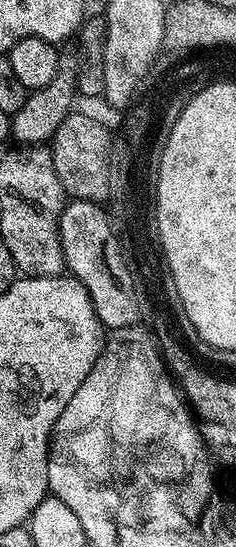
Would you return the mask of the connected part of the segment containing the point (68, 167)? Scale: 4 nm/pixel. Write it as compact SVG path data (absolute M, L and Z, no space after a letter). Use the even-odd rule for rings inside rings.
M73 110L65 122L57 126L55 135L49 141L53 170L57 170L63 191L71 200L88 200L90 197L104 196L107 192L109 140L103 133L105 127L106 124L93 122L93 118L85 118L85 114Z

